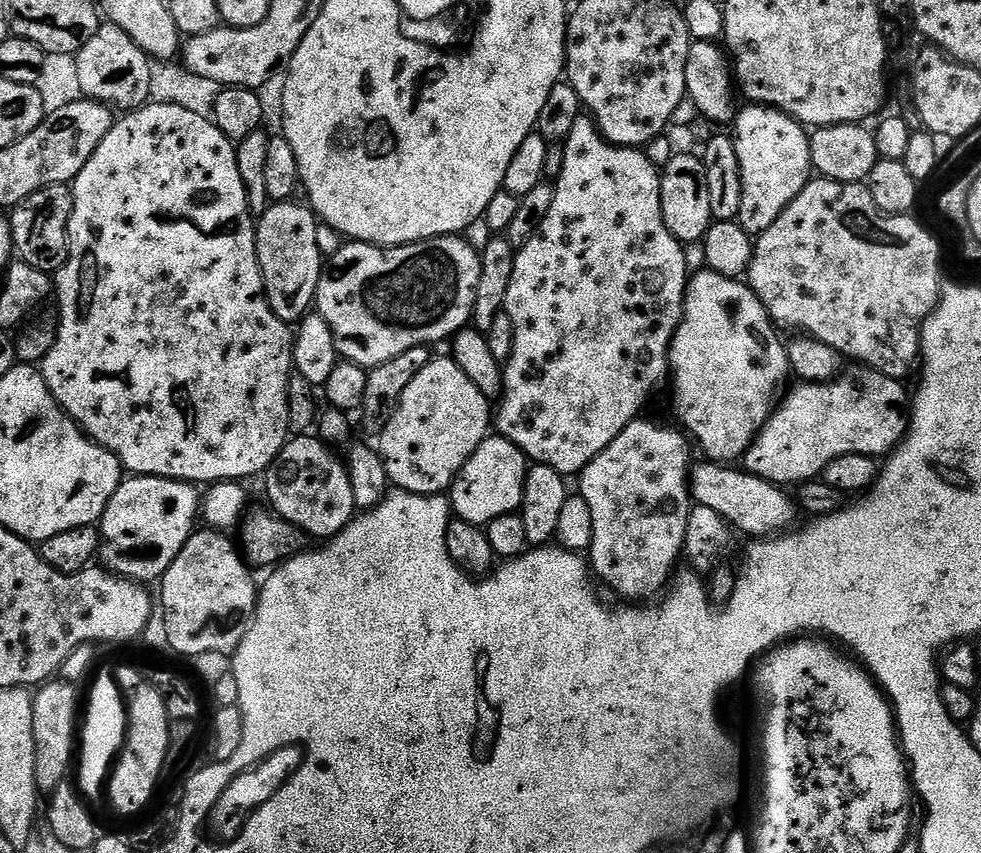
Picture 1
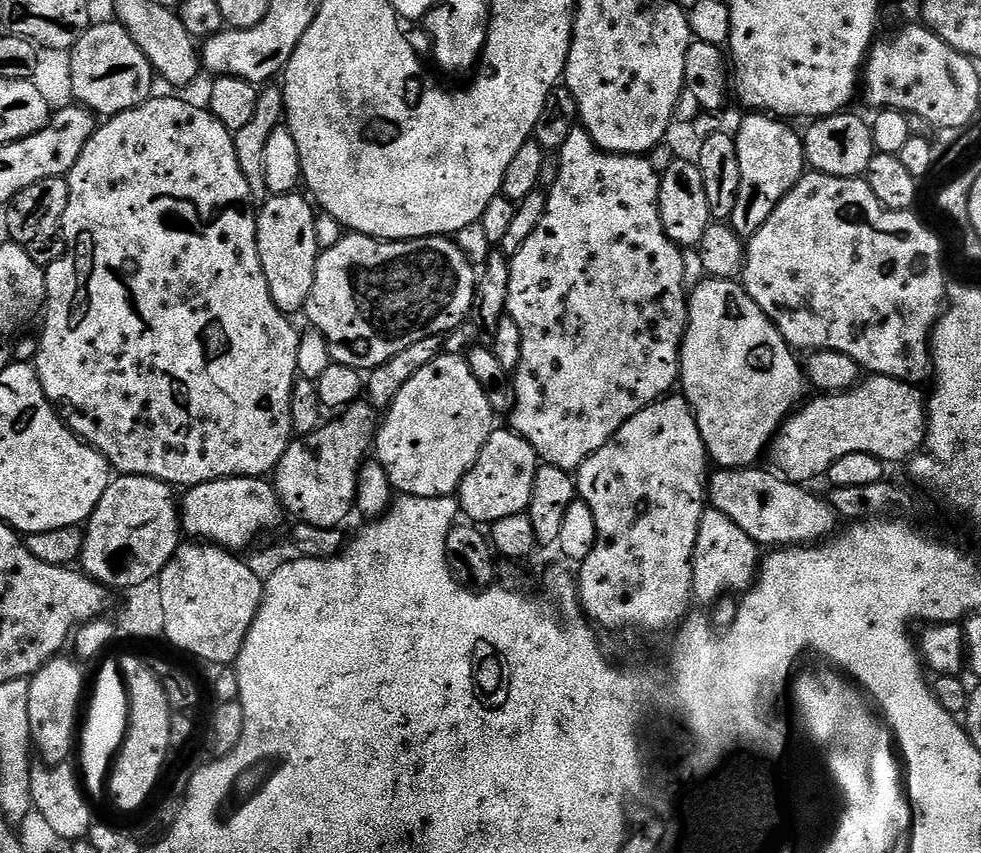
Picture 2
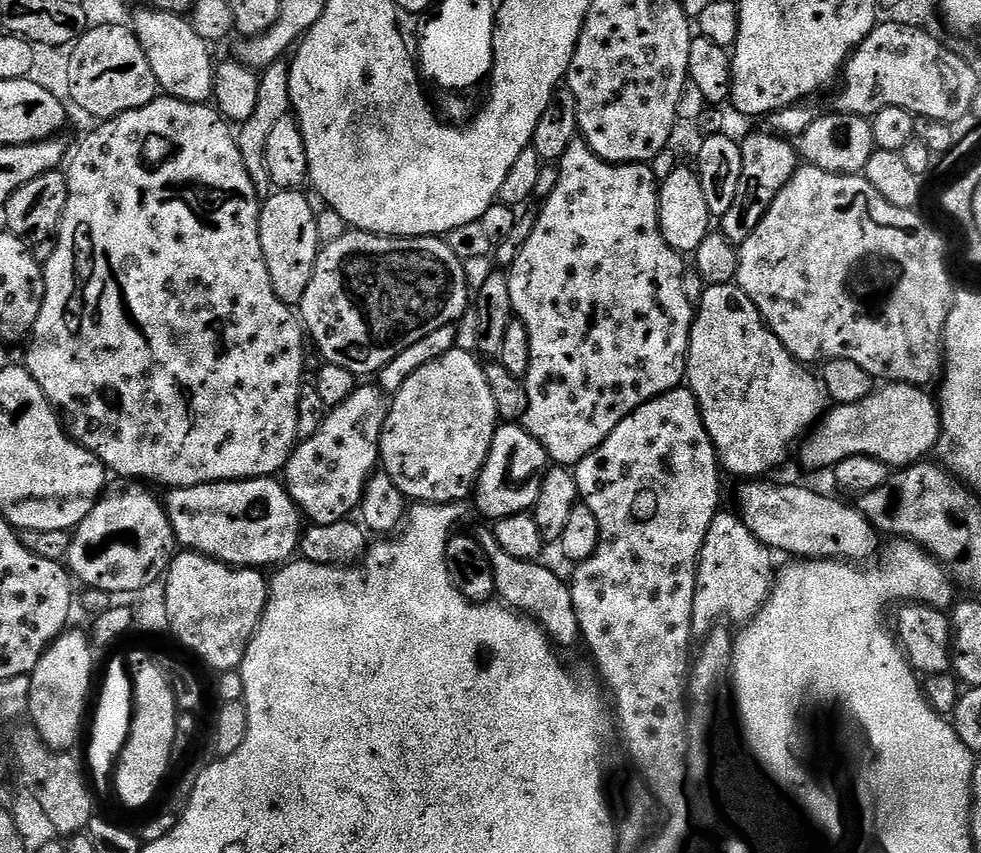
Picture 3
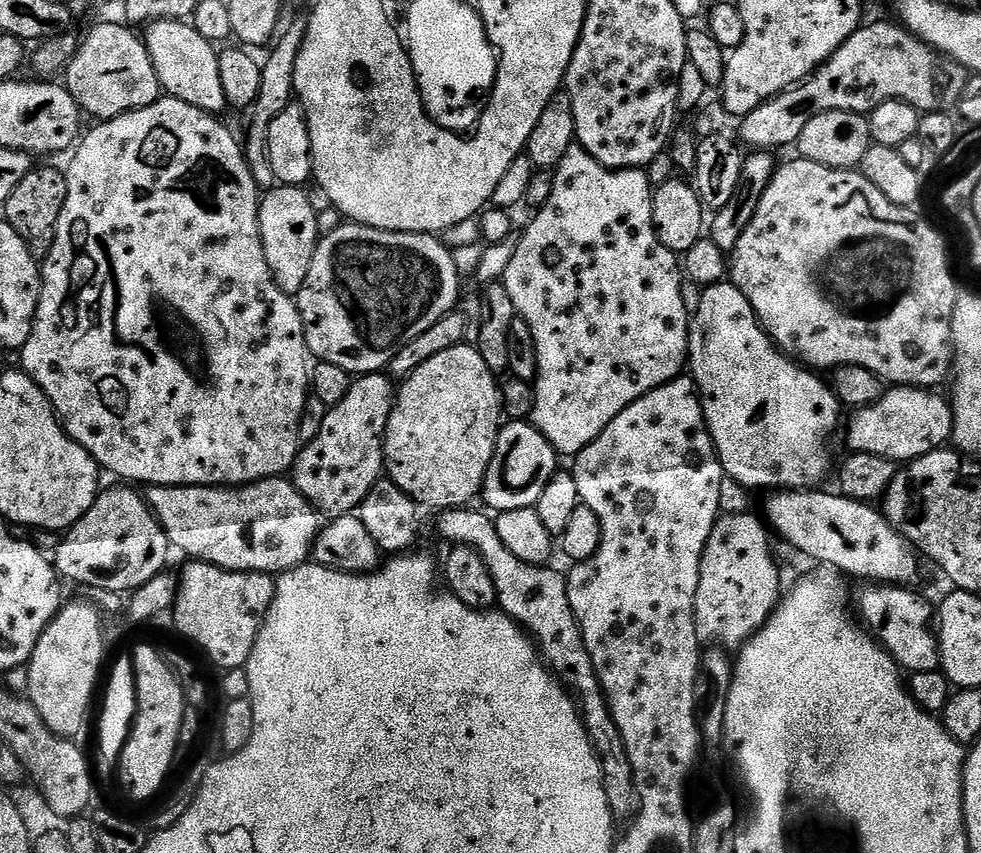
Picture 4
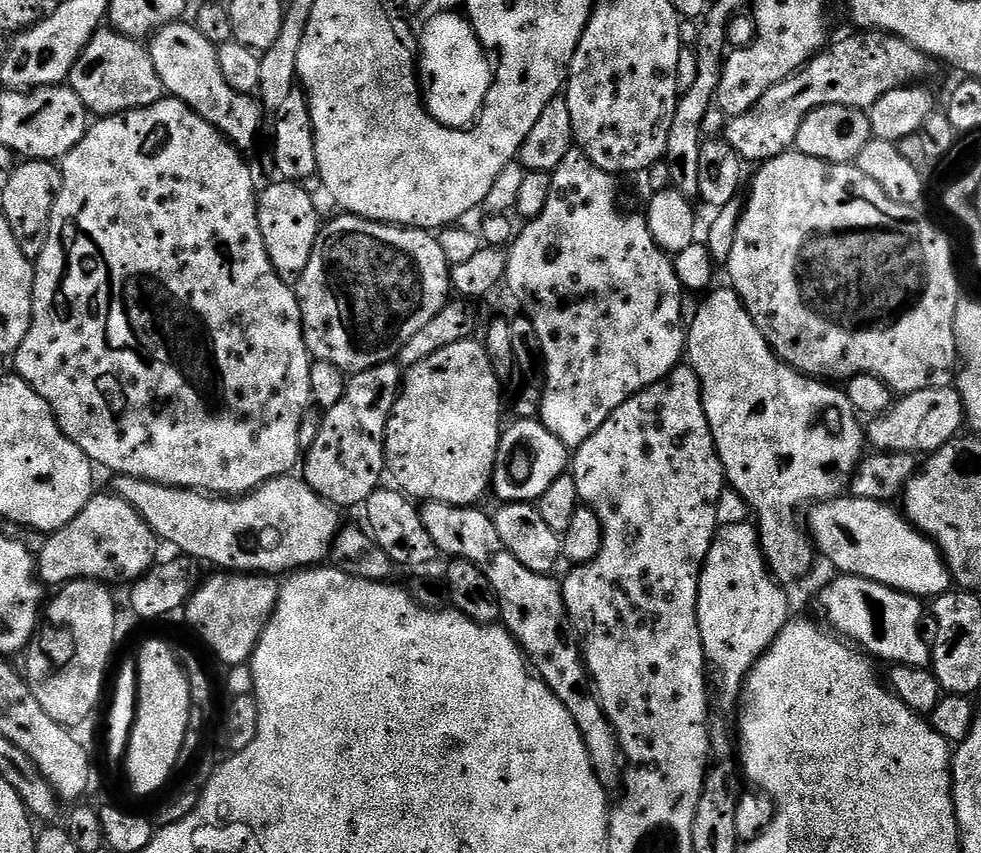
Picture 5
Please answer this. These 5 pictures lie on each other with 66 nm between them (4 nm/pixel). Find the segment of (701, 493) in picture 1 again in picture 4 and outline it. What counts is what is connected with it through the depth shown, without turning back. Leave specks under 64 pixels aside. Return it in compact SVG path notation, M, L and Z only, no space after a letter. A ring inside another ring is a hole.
M820 490L773 491L769 495L772 497L764 504L763 515L766 517L767 527L775 535L777 532L790 547L797 548L802 555L809 556L820 564L829 564L830 567L837 568L832 569L837 573L845 572L840 573L845 577L861 576L862 579L868 580L864 582L887 582L892 586L908 586L913 583L911 580L920 572L921 561L918 559L918 553L901 532L890 526L879 507L863 500L851 500L850 497L841 496L835 491L816 491Z

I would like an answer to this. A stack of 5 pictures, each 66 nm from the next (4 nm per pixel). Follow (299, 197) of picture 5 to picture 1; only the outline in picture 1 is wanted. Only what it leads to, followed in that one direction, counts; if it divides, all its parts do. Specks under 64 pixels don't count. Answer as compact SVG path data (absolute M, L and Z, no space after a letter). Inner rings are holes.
M269 203L268 209L255 221L256 257L264 279L264 297L276 317L290 326L313 311L318 282L326 263L318 250L315 229L318 217L311 207L296 203Z

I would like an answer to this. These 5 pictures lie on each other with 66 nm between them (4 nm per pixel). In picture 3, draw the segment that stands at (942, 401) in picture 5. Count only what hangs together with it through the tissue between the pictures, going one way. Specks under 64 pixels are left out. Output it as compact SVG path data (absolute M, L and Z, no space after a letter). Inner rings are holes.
M888 382L861 401L835 405L833 412L823 413L822 419L799 445L801 462L808 468L824 470L851 456L878 458L878 462L892 470L921 463L927 457L924 455L931 453L940 440L940 409L937 401L924 392L927 391L915 384Z

